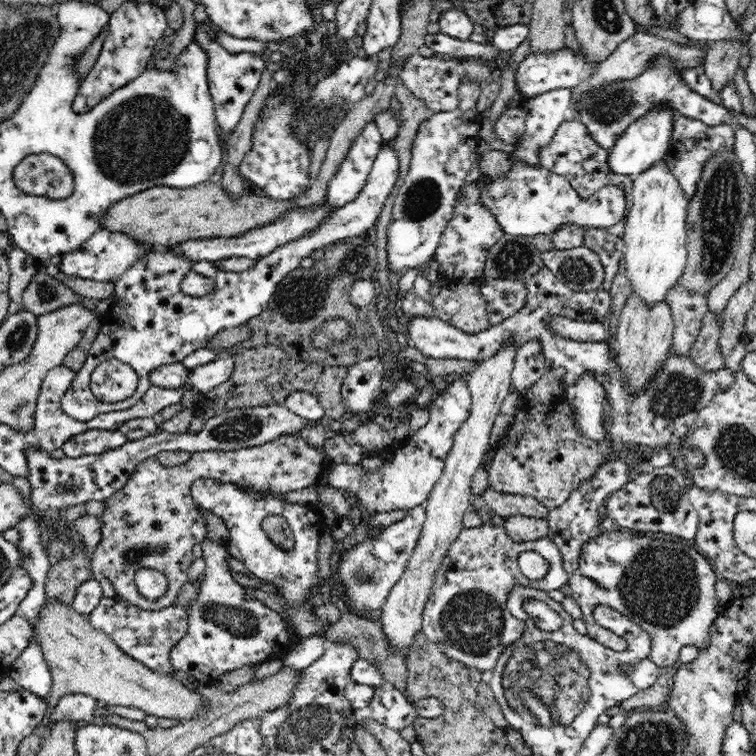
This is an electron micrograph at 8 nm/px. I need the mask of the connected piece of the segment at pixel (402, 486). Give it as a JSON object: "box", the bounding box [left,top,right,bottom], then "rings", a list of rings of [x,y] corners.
{"box":[327,376,471,513],"rings":[[[453,376],[446,389],[431,404],[427,424],[398,447],[392,459],[380,471],[366,471],[361,463],[333,464],[327,468],[327,482],[335,489],[342,489],[355,496],[367,512],[384,513],[425,505],[434,483],[442,476],[445,458],[453,445],[453,438],[460,425],[468,418],[471,393],[466,376]]]}

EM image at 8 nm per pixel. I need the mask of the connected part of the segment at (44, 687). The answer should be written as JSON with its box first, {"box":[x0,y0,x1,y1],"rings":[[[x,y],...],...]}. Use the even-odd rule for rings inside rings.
{"box":[6,636,52,701],"rings":[[[33,636],[30,645],[6,671],[22,689],[37,694],[44,701],[49,698],[52,677],[36,637]]]}

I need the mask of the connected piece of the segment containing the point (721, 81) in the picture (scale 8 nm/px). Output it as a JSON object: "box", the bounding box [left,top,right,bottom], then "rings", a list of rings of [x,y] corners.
{"box":[703,39,746,92],"rings":[[[738,39],[709,42],[703,66],[713,88],[722,92],[726,82],[733,80],[738,62],[745,53],[746,48]]]}

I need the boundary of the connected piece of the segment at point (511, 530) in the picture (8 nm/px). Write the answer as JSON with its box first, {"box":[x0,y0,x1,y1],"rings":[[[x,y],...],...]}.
{"box":[505,515,549,543],"rings":[[[514,515],[505,518],[505,531],[516,543],[538,541],[547,536],[549,524],[546,518]]]}

